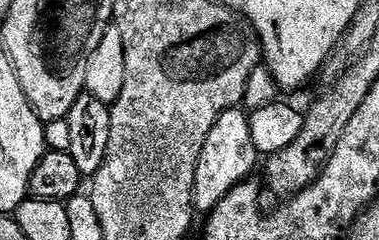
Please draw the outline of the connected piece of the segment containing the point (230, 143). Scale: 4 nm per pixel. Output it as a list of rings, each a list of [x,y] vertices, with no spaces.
[[[236,107],[225,111],[217,123],[213,123],[213,131],[209,131],[209,139],[205,139],[205,147],[201,151],[201,159],[197,159],[197,175],[195,176],[195,207],[200,214],[209,215],[243,181],[252,176],[255,160],[260,160],[253,147],[253,131],[249,131],[250,116],[242,108]]]

